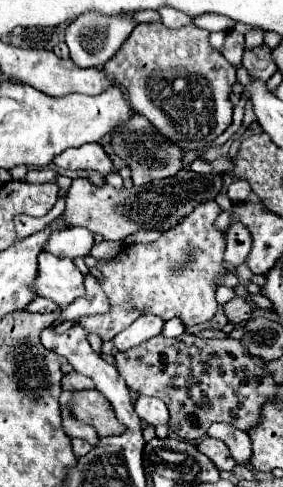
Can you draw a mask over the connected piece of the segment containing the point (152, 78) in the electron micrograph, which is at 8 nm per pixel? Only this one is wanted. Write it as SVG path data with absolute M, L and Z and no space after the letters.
M160 21L140 23L122 49L106 61L104 71L128 91L130 107L182 149L212 143L232 123L234 105L228 95L236 83L236 69L210 47L208 31L192 23L180 29L168 29Z

